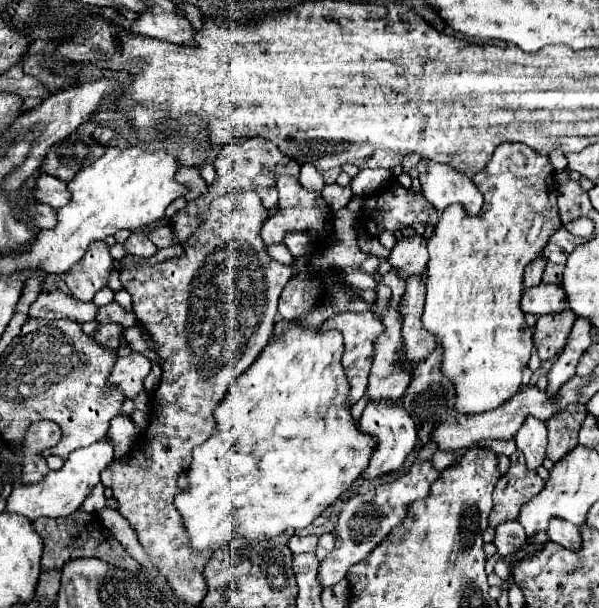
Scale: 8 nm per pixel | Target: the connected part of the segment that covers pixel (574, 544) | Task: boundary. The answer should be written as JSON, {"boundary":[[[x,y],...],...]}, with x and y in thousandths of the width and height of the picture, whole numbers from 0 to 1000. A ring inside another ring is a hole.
{"boundary":[[[925,852],[918,859],[918,872],[915,872],[915,882],[922,891],[948,901],[948,905],[968,905],[972,901],[972,885],[968,885],[968,872],[965,865],[945,859],[945,855],[932,855]]]}

